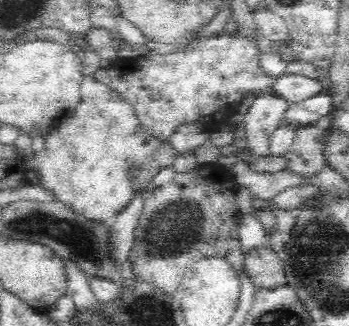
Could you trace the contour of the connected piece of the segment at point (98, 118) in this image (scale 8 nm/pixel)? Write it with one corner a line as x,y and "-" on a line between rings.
92,74
83,77
81,85
80,105
74,109
72,117
66,123
62,123
44,137
46,143
26,163
26,170
34,169
40,175
41,184
38,186
52,194
53,201
66,204
72,212
90,222
106,224
112,216
118,215
136,194
144,193
151,185
153,177
162,169
172,166
178,156
169,143
160,142
141,129
134,109
121,99
116,91
96,81

